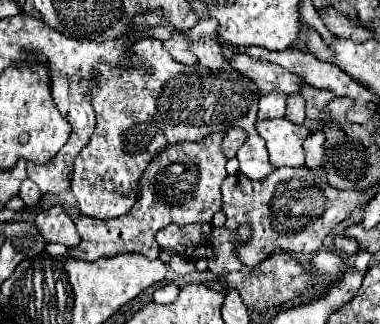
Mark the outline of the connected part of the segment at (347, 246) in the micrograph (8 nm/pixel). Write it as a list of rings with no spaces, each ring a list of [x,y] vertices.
[[[338,235],[334,237],[334,245],[338,251],[346,253],[346,255],[354,255],[358,251],[358,243],[356,239],[350,239],[350,237],[344,237],[344,235]]]

